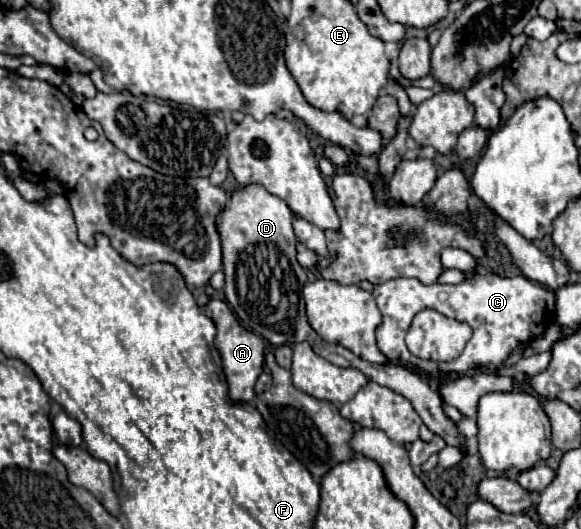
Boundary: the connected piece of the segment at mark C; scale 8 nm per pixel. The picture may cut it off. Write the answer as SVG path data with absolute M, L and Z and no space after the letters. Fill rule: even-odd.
M472 275L468 277L464 283L460 285L422 285L418 279L390 279L382 285L374 287L374 297L378 303L378 309L382 311L382 323L376 329L376 343L378 349L392 361L402 361L402 363L412 363L420 369L432 369L432 371L452 371L452 373L466 373L470 369L490 369L496 371L496 367L510 355L510 351L520 345L526 343L528 339L532 341L534 337L542 335L548 325L554 321L554 293L546 287L542 287L536 281L526 279L524 275L520 277L498 277L498 275ZM420 309L436 309L438 313L452 317L452 319L460 319L466 321L472 327L472 339L466 343L466 349L462 351L462 355L454 361L446 361L446 363L434 363L434 361L424 361L414 357L408 347L406 347L406 331L410 329L410 323L414 319L414 315Z

